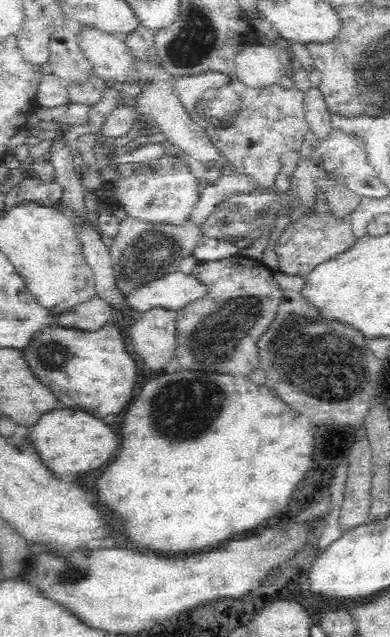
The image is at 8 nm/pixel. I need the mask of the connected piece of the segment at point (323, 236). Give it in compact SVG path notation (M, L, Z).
M320 198L314 217L302 217L289 225L278 238L274 249L277 255L278 269L286 275L306 275L318 263L348 250L354 242L349 219L344 218L343 221L337 221L334 217L329 217L325 209L325 200Z

